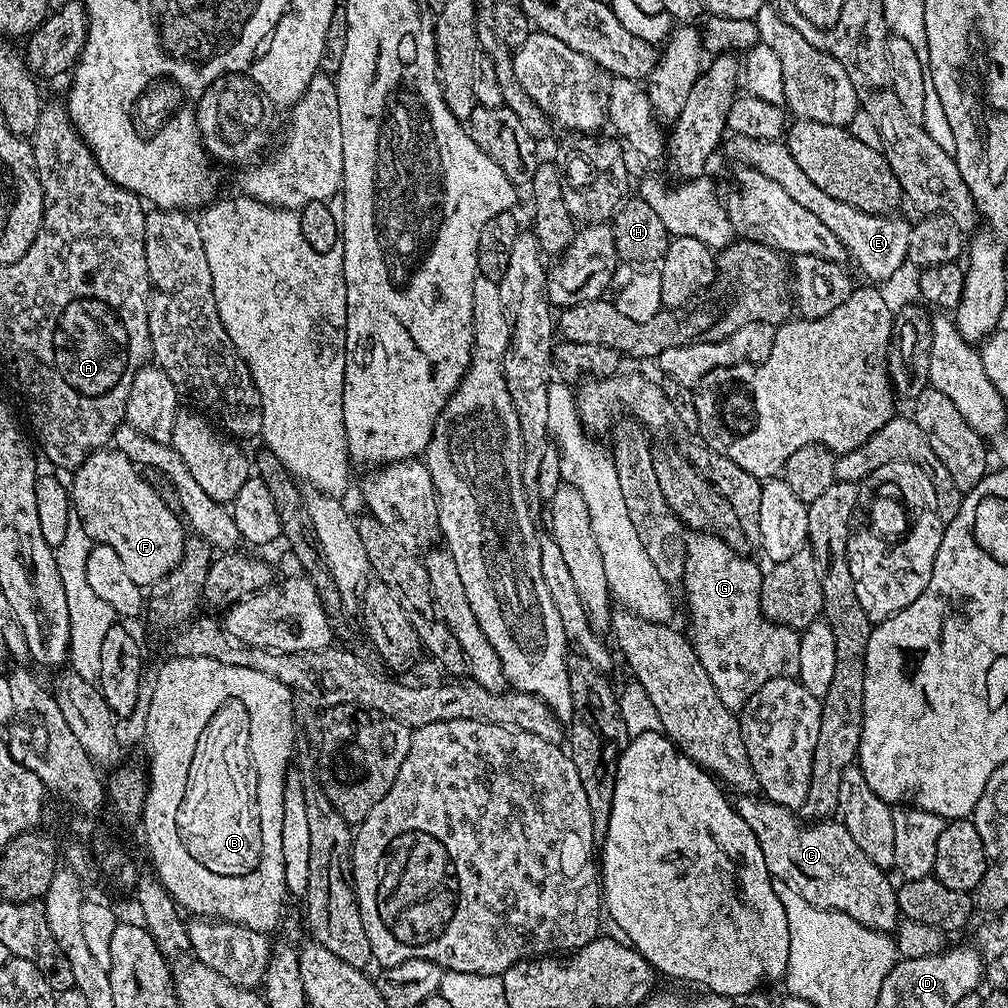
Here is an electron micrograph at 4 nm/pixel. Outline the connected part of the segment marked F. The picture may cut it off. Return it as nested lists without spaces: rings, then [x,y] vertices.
[[[101,450],[99,452],[91,452],[86,459],[80,464],[79,468],[75,469],[74,475],[76,476],[70,480],[70,499],[74,514],[82,522],[82,526],[86,530],[86,534],[96,544],[105,544],[110,546],[111,549],[118,554],[119,561],[122,562],[123,569],[129,574],[129,578],[132,582],[141,586],[151,586],[154,582],[158,582],[166,574],[170,574],[170,570],[174,570],[174,566],[178,566],[178,562],[182,558],[184,553],[184,542],[186,539],[186,524],[183,519],[177,513],[170,510],[170,506],[166,506],[166,502],[162,502],[162,498],[158,498],[158,494],[147,482],[147,479],[142,475],[141,469],[137,467],[130,458],[123,455],[123,453],[117,450]]]

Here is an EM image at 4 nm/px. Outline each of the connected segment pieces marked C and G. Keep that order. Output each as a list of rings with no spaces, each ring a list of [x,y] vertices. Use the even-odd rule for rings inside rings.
[[[744,794],[739,799],[734,804],[736,812],[742,822],[754,830],[754,838],[758,838],[758,846],[762,846],[762,858],[766,858],[768,873],[773,878],[795,888],[816,908],[846,914],[876,932],[891,933],[895,929],[901,914],[896,888],[888,881],[889,873],[874,866],[874,862],[862,854],[843,822],[804,823],[797,819],[793,809],[773,800],[756,794]]]
[[[692,534],[687,537],[687,556],[682,591],[688,595],[688,624],[692,627],[692,648],[702,662],[702,670],[714,682],[714,690],[722,698],[722,706],[739,713],[746,702],[766,682],[779,676],[795,677],[799,670],[799,648],[801,633],[795,628],[773,624],[764,616],[760,605],[764,576],[752,560],[743,560],[741,553],[716,536]]]

